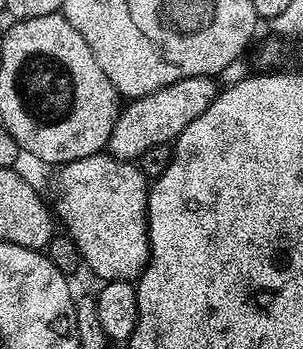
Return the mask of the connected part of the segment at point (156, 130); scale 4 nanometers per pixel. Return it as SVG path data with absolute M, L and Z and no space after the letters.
M186 77L174 85L166 85L166 89L158 89L141 99L125 102L110 133L107 154L115 159L136 161L155 143L171 144L180 136L182 129L194 121L194 117L202 117L202 113L210 109L218 94L216 82L212 77Z

